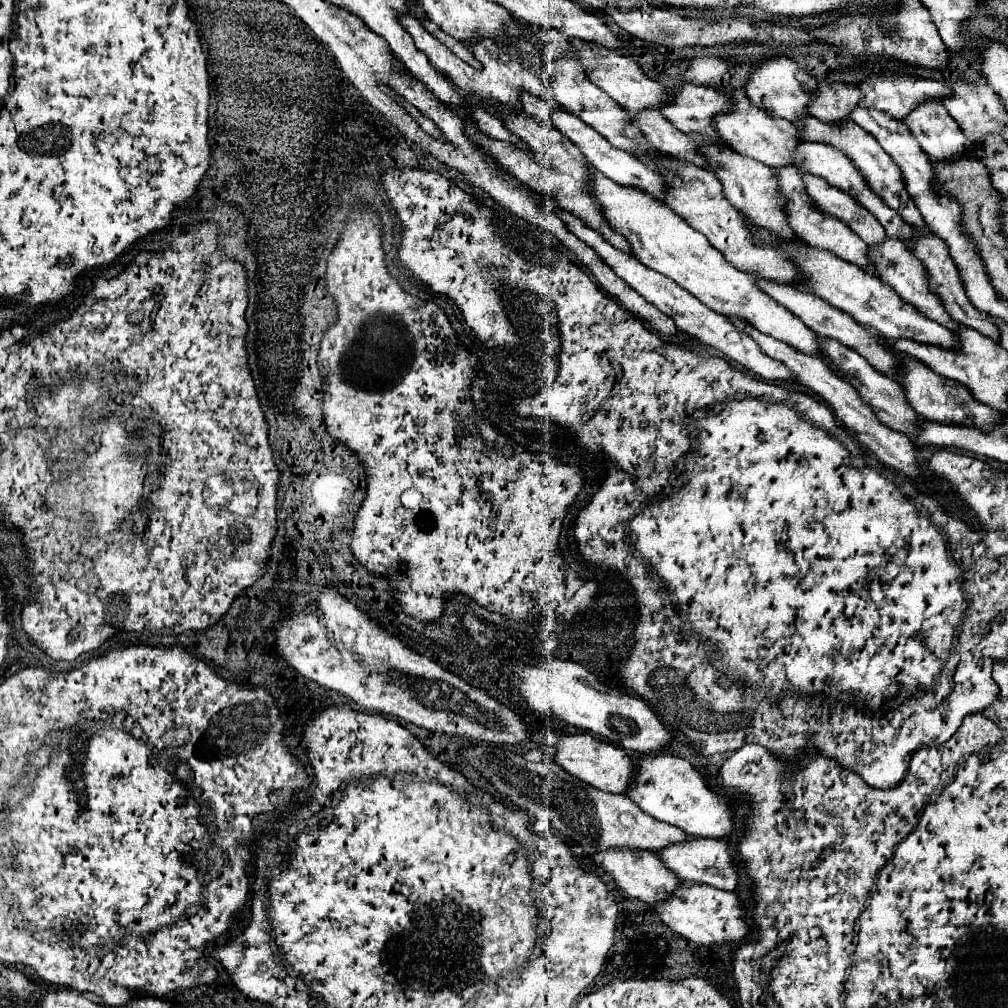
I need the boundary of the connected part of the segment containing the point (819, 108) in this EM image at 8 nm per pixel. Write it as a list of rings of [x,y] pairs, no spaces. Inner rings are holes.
[[[820,81],[820,91],[810,105],[810,115],[826,121],[826,125],[834,125],[834,121],[850,121],[850,113],[860,101],[862,93],[858,93],[858,87]]]

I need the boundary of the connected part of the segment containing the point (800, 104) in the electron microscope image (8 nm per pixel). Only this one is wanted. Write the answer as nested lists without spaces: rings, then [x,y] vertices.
[[[774,57],[774,59],[764,61],[762,65],[756,67],[750,81],[746,83],[746,95],[750,103],[774,115],[774,119],[786,119],[790,123],[798,123],[798,117],[808,115],[806,109],[816,91],[818,91],[818,81],[810,77],[804,69],[800,69],[798,63],[788,57]]]

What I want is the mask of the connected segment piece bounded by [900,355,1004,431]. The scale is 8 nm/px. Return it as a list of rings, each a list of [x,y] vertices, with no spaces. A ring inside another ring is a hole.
[[[906,355],[904,359],[904,371],[902,373],[902,387],[906,391],[906,399],[912,405],[912,409],[916,409],[926,421],[934,421],[934,423],[942,423],[942,425],[966,425],[966,427],[974,427],[980,431],[990,431],[996,425],[1000,425],[1004,421],[1004,415],[1000,411],[994,411],[982,403],[978,403],[970,391],[958,383],[958,381],[950,381],[946,377],[940,377],[938,373],[930,371],[926,365],[922,365],[920,361],[912,359]]]

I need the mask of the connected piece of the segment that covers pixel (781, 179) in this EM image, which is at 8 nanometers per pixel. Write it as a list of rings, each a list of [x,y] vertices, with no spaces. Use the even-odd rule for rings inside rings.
[[[782,167],[782,169],[776,169],[778,173],[778,183],[780,183],[780,189],[784,193],[784,197],[788,199],[788,205],[786,205],[786,213],[788,213],[788,221],[792,225],[792,229],[806,241],[810,243],[812,247],[818,247],[818,249],[824,249],[824,251],[830,251],[834,253],[838,259],[842,261],[848,261],[848,263],[854,263],[858,267],[870,267],[872,261],[868,259],[868,245],[852,231],[848,229],[846,223],[838,221],[834,215],[824,215],[818,205],[814,203],[814,199],[806,193],[806,187],[802,183],[802,177],[798,173],[798,169],[788,169],[788,167]]]

